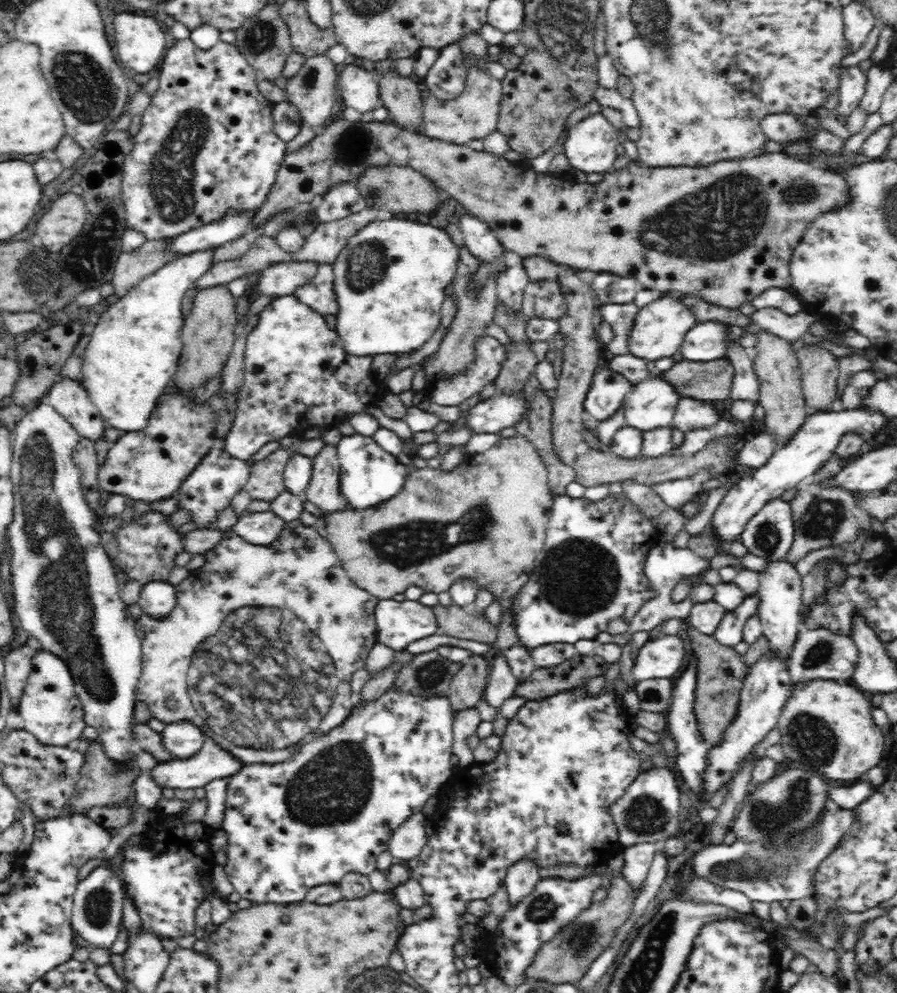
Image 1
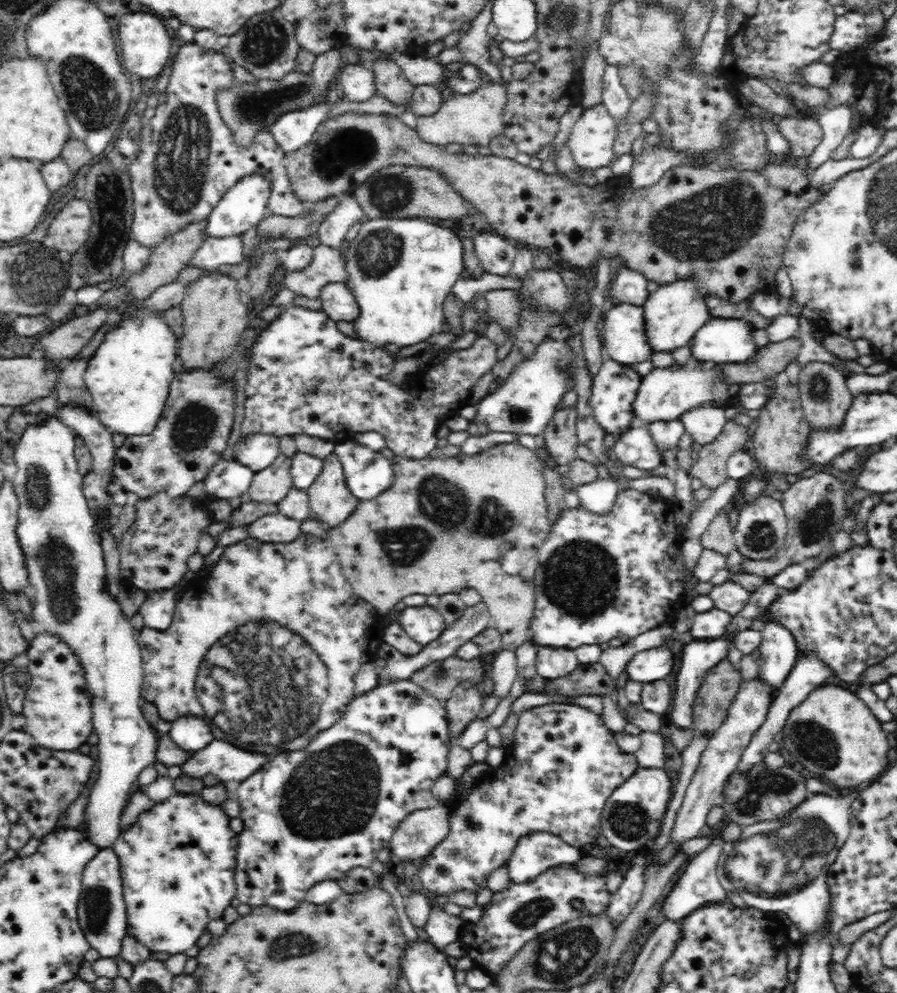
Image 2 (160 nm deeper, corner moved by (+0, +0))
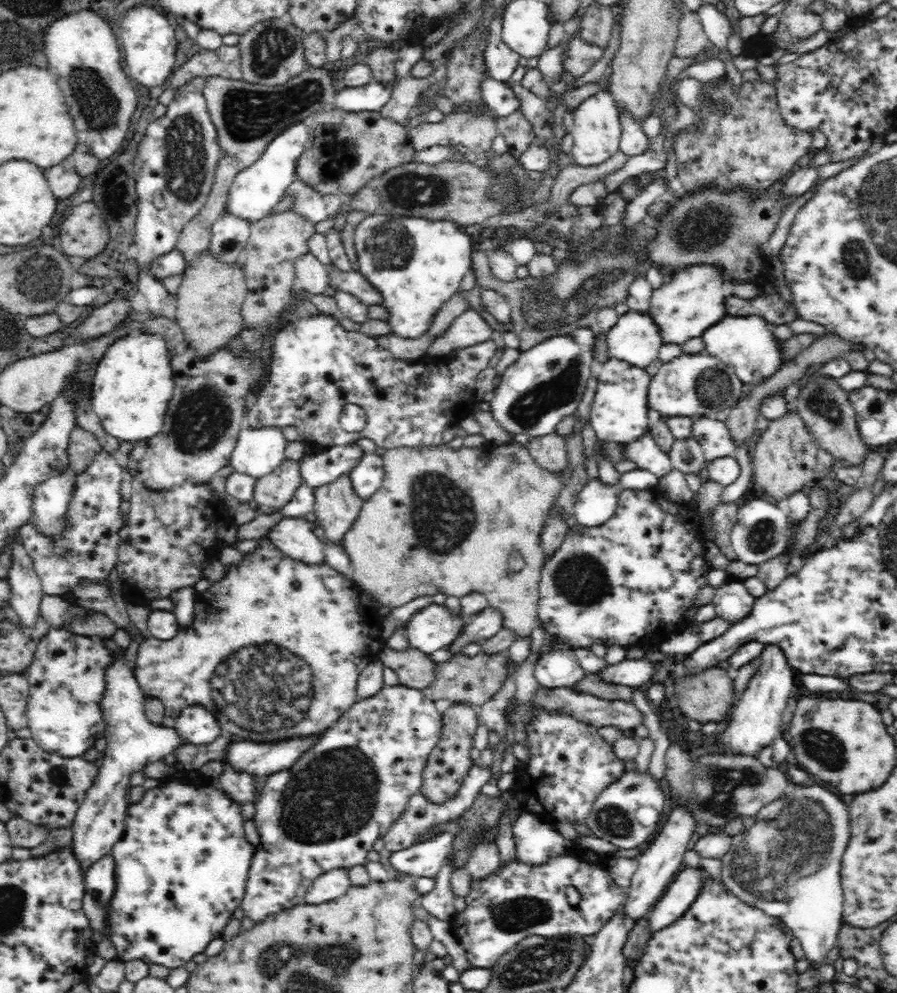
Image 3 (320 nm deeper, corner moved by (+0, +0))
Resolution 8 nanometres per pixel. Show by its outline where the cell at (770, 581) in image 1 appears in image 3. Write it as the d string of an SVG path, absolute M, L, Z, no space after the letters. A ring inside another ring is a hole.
M778 643L764 644L758 657L757 671L728 715L728 728L722 734L718 734L717 742L726 743L725 754L757 755L762 748L770 746L770 742L780 736L782 712L791 698L798 672L788 663L788 657Z

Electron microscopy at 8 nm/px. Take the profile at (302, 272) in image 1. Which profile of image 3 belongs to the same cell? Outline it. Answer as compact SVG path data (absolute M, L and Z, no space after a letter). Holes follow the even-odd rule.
M336 265L326 266L325 271L328 275L328 284L338 291L352 293L353 296L362 304L378 305L382 301L380 293L370 286L366 279L356 270L342 270Z

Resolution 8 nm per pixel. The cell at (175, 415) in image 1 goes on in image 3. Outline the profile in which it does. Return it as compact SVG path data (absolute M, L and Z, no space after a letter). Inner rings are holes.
M191 348L184 354L171 356L175 391L168 403L162 432L148 440L136 440L130 450L126 477L142 481L150 491L166 491L190 482L207 484L224 466L230 463L232 450L244 418L247 392L259 383L263 361L259 358L236 356L220 348L208 359L197 358Z

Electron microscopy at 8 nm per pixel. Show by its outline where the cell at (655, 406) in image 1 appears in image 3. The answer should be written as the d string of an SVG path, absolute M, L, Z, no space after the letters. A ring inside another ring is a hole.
M683 353L673 358L651 376L645 396L645 407L662 417L690 417L699 415L714 418L720 411L729 411L743 398L743 382L720 360L705 353Z

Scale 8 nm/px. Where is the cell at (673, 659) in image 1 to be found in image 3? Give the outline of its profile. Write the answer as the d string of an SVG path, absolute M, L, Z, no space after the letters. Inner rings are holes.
M648 658L638 660L621 660L613 665L607 665L600 671L604 681L632 687L634 690L650 682L656 674L656 663Z

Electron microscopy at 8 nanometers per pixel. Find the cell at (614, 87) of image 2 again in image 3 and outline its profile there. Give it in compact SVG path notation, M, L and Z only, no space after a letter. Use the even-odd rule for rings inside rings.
M626 107L619 108L619 121L621 124L621 139L619 140L619 150L625 156L632 156L643 153L649 145L650 139L642 130L642 122L636 119Z

